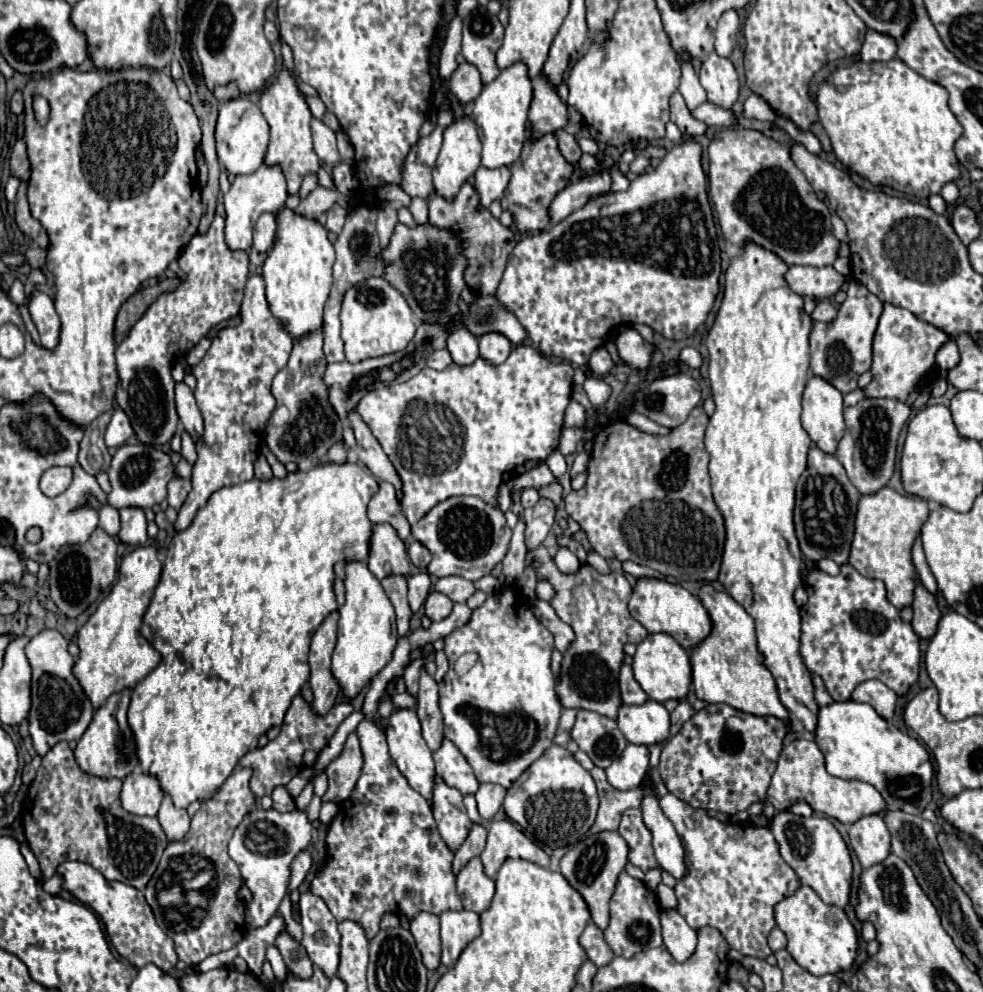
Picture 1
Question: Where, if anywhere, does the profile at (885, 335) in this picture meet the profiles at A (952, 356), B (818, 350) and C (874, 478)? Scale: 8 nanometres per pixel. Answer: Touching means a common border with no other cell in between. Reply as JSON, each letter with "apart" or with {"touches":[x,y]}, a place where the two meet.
{"A":{"touches":[937,351]},"B":{"touches":[873,337]},"C":{"touches":[886,397]}}

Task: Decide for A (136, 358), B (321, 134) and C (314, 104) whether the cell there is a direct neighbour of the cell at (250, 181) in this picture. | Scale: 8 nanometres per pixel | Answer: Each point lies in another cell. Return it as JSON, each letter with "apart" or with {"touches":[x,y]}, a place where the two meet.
{"A":{"touches":[225,240]},"B":"apart","C":"apart"}

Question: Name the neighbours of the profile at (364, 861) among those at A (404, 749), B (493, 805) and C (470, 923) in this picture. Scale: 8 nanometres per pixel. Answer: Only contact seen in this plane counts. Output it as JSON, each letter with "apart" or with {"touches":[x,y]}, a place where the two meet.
{"A":{"touches":[403,775]},"B":"apart","C":{"touches":[451,909]}}

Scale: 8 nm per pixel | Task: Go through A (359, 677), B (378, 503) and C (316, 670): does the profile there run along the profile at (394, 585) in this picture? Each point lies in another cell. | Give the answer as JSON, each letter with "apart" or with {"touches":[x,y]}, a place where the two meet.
{"A":{"touches":[390,606]},"B":"apart","C":"apart"}

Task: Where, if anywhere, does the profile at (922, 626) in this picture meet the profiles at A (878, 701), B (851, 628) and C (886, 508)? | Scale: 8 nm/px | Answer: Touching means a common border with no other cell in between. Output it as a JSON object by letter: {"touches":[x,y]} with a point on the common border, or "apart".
{"A":"apart","B":{"touches":[914,631]},"C":{"touches":[914,594]}}

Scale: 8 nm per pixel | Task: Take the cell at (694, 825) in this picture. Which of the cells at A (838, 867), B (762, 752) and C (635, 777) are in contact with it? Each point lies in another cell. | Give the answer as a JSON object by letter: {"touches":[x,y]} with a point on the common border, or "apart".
{"A":{"touches":[782,857]},"B":{"touches":[687,802]},"C":"apart"}

